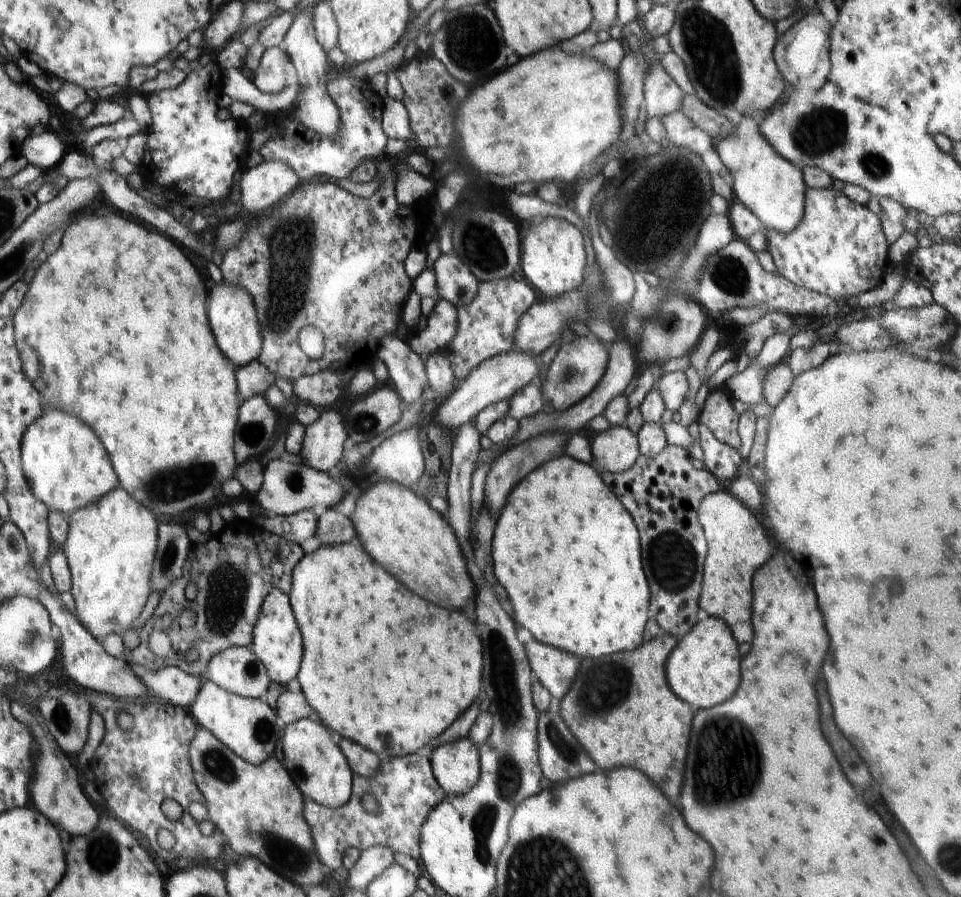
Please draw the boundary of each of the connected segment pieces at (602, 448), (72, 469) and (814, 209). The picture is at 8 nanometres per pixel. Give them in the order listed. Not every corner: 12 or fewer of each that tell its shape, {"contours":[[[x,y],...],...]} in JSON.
{"contours":[[[625,425],[590,436],[591,465],[622,474],[640,456]],[[58,408],[30,424],[21,466],[66,517],[120,484],[96,432]],[[807,189],[792,232],[765,230],[776,272],[835,301],[874,290],[880,218]]]}

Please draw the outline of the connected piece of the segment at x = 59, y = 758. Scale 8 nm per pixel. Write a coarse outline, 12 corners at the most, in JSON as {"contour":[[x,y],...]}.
{"contour":[[49,730],[40,744],[32,807],[69,838],[94,832],[98,812]]}

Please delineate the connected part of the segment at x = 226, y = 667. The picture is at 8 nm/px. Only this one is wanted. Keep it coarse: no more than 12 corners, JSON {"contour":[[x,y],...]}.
{"contour":[[250,648],[212,655],[207,679],[264,699],[271,680]]}

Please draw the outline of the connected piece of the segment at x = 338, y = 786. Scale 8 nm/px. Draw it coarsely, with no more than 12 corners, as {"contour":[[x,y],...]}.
{"contour":[[321,722],[283,732],[283,766],[303,797],[328,808],[354,774]]}

